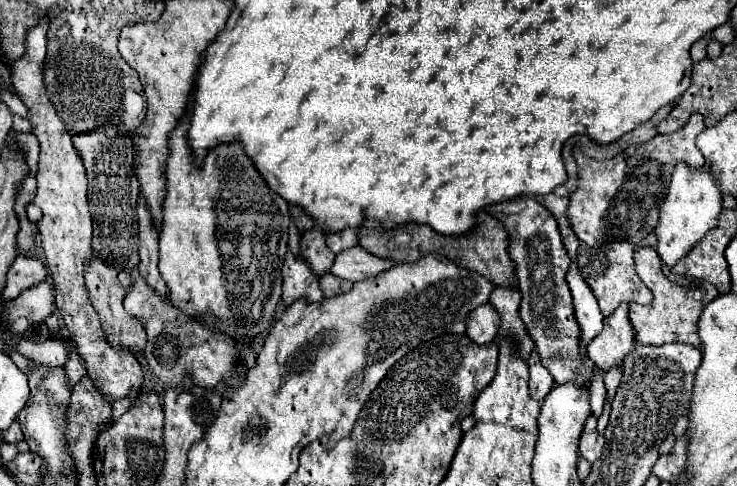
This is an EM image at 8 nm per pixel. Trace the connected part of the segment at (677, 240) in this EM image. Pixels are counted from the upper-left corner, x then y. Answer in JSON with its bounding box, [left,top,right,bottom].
[655,164,721,266]

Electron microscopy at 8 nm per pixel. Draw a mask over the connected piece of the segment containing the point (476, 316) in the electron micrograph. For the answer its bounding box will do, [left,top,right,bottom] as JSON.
[465,304,499,344]

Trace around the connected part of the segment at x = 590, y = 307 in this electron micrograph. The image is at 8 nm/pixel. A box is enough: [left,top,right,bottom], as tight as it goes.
[567,266,603,354]

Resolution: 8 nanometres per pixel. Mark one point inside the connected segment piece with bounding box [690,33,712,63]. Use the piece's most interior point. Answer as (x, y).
(698, 51)

